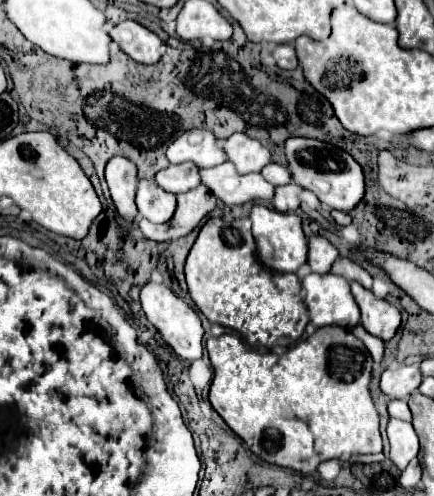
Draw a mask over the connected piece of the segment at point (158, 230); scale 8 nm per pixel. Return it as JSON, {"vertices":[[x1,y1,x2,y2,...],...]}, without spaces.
{"vertices":[[200,185,188,193,178,195,176,213,168,223,154,225,146,219,140,219,138,227,146,239,156,241,156,243,168,243,168,241,188,235,214,209,216,209,216,197,204,185]]}

